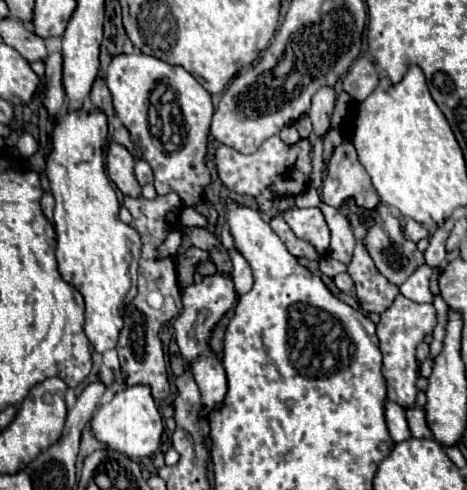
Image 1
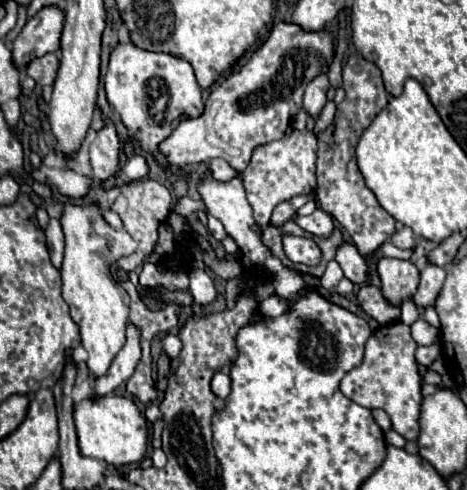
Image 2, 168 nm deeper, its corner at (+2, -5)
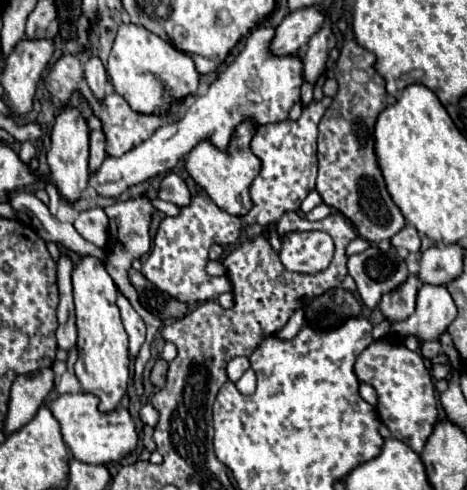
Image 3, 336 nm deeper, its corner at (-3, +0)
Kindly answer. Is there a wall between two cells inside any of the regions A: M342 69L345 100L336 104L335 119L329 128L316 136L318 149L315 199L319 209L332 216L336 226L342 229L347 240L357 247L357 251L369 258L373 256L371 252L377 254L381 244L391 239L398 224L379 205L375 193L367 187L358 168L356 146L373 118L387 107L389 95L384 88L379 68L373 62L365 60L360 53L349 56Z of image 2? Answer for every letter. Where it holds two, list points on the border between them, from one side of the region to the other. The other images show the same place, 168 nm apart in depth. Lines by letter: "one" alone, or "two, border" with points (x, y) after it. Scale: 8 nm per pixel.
A: one

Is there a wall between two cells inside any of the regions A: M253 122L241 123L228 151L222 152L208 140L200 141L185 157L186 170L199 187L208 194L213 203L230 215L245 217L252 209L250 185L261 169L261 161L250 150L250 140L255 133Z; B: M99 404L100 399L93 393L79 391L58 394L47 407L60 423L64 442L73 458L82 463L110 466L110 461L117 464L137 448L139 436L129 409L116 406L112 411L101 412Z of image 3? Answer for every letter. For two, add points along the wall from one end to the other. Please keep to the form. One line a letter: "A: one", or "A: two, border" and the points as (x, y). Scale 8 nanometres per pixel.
A: one
B: one

